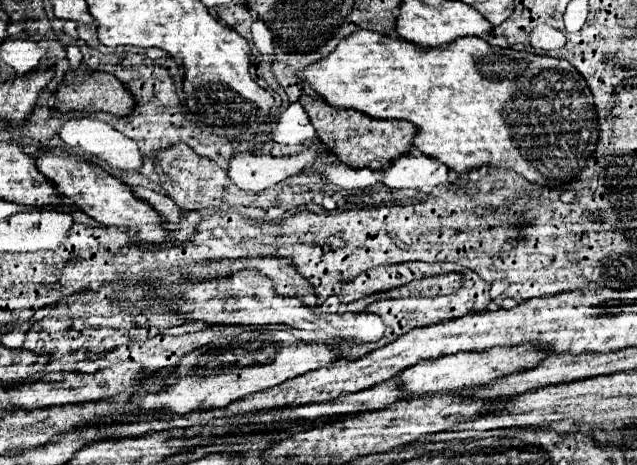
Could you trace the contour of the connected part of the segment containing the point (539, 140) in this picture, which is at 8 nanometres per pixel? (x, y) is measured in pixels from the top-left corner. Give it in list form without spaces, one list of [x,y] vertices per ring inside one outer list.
[[[358,30],[352,36],[344,38],[338,48],[318,60],[316,64],[308,66],[306,70],[300,72],[300,78],[310,84],[314,88],[316,94],[320,94],[324,100],[328,100],[328,104],[336,106],[336,108],[356,108],[372,118],[400,118],[400,120],[408,120],[412,122],[418,132],[416,132],[416,148],[432,158],[440,158],[442,164],[446,164],[448,168],[456,170],[456,172],[470,172],[474,168],[480,166],[492,166],[498,170],[514,170],[518,174],[522,174],[526,180],[536,182],[540,186],[546,188],[570,188],[570,184],[576,180],[576,176],[582,172],[584,164],[588,162],[588,158],[592,156],[592,152],[596,150],[596,144],[600,140],[600,120],[598,120],[598,112],[594,106],[594,96],[584,80],[584,76],[570,66],[568,60],[558,60],[558,58],[550,58],[550,56],[538,56],[538,54],[528,54],[528,52],[518,52],[512,48],[500,48],[500,46],[490,46],[486,40],[476,38],[476,36],[464,36],[454,40],[448,46],[440,46],[440,48],[424,48],[418,46],[414,42],[402,40],[402,38],[390,38],[378,32],[368,32],[368,30]]]

